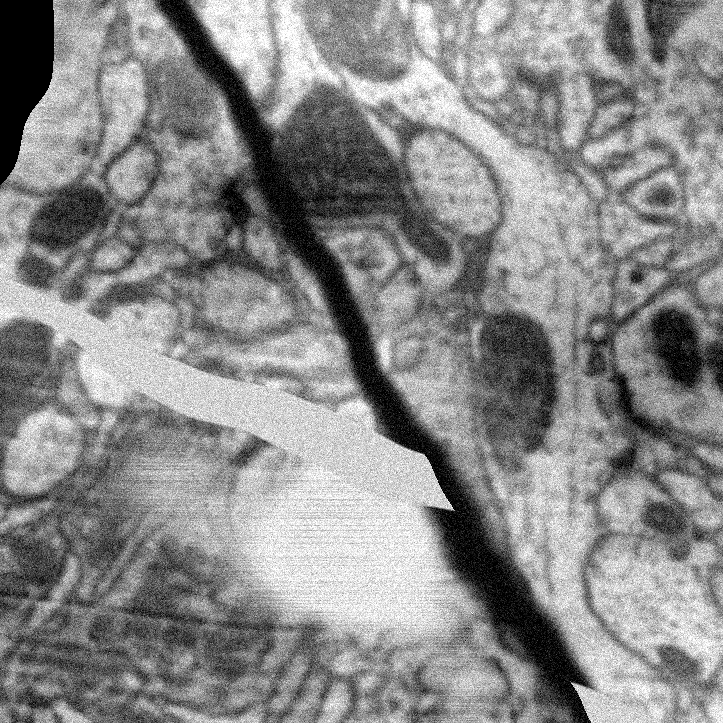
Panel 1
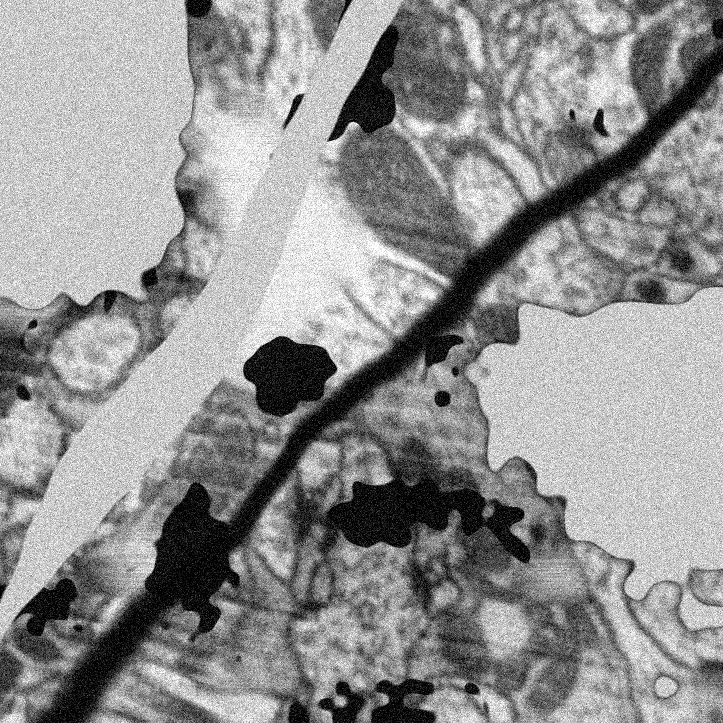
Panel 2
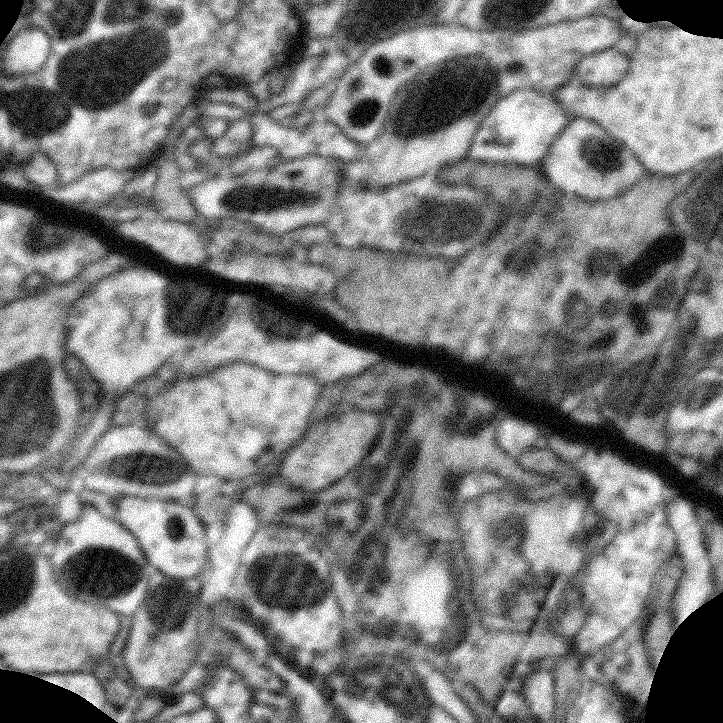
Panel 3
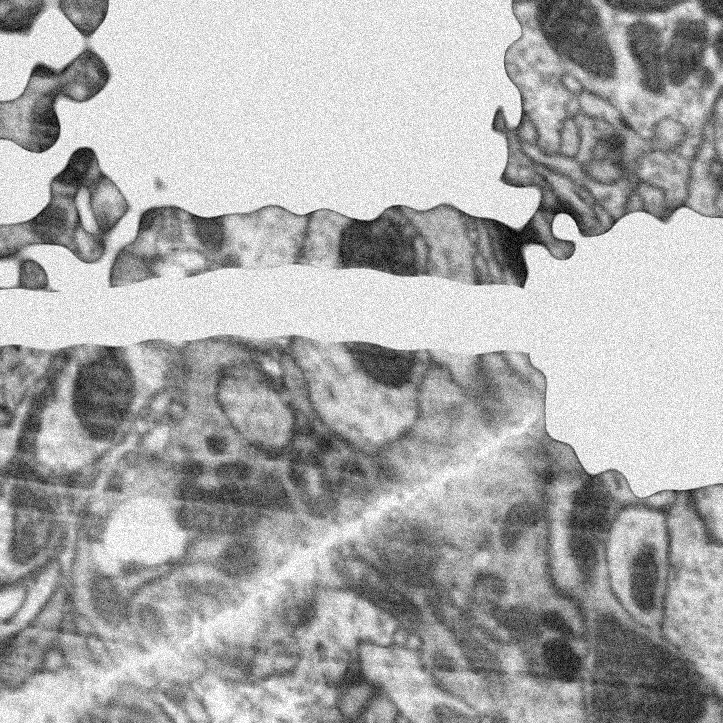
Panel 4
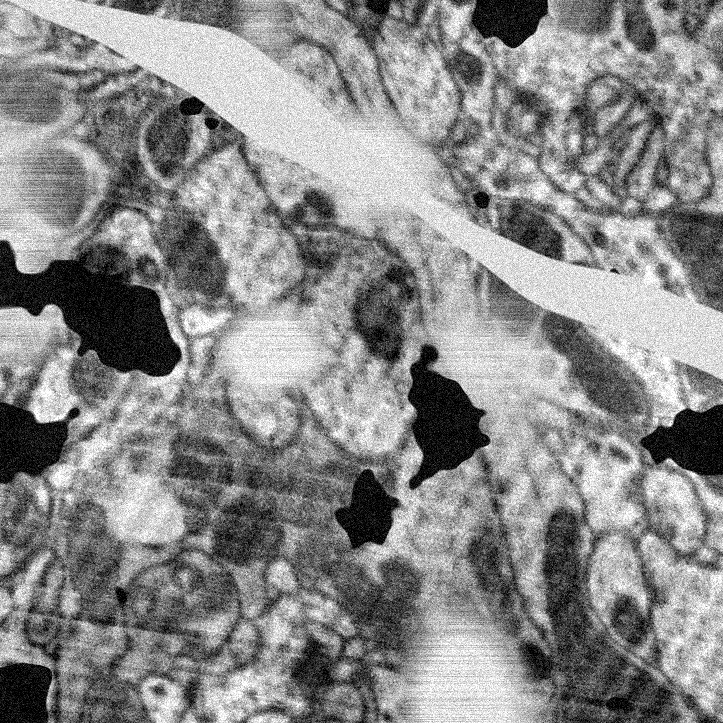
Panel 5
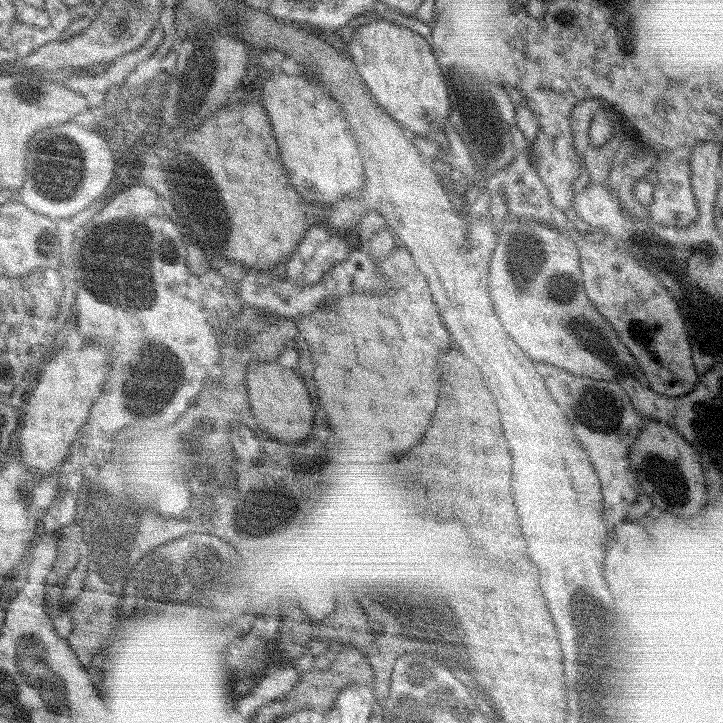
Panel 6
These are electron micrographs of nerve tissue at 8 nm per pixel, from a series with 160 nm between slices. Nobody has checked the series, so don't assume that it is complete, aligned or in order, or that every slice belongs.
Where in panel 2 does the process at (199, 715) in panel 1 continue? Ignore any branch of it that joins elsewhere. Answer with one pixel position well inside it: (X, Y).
(258, 708)

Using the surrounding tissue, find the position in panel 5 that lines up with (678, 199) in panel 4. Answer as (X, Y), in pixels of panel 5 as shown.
(699, 181)

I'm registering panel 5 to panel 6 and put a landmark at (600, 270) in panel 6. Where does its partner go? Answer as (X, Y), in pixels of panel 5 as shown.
(613, 245)

